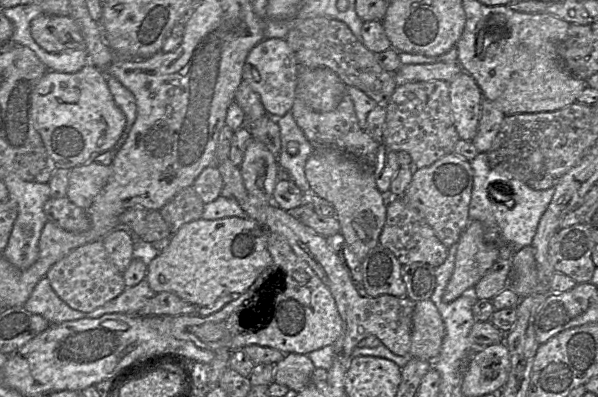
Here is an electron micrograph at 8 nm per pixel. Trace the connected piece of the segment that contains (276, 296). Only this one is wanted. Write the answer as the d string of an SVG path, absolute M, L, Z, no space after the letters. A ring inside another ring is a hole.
M268 233L268 251L272 257L273 265L277 268L277 274L279 274L273 282L264 287L261 287L261 284L258 287L251 286L244 294L209 316L146 316L148 326L163 336L191 341L200 349L214 352L220 348L235 351L249 345L259 345L274 348L284 354L307 355L323 347L332 346L342 333L342 319L330 288L318 277L308 263L296 255L289 243L280 234ZM263 308L266 308L266 321L264 325L257 325L256 318L262 314Z

